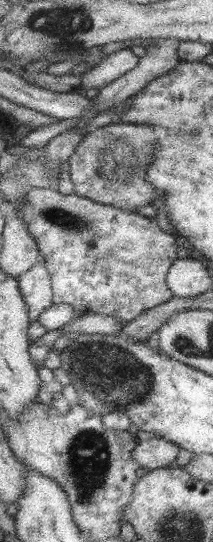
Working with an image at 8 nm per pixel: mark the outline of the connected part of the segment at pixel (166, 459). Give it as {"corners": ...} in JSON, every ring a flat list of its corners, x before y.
{"corners":[[160,436,138,441,133,456,140,468,146,471,158,468,170,467,174,460,180,456,180,446,175,442,166,440]]}

